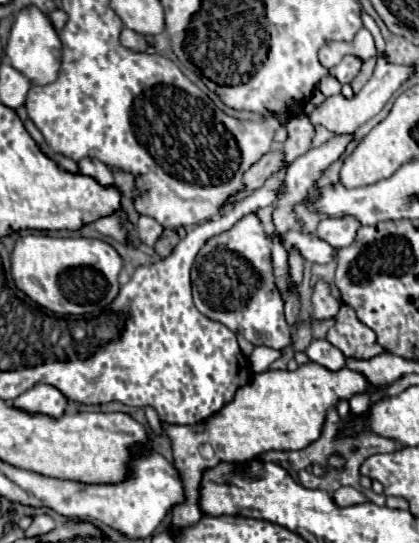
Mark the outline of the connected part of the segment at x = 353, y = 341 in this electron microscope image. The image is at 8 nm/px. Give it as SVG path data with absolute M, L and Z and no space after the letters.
M343 302L335 326L327 332L327 340L345 356L357 360L371 360L385 352L385 348L379 346L375 332L355 316L355 310L349 304Z

